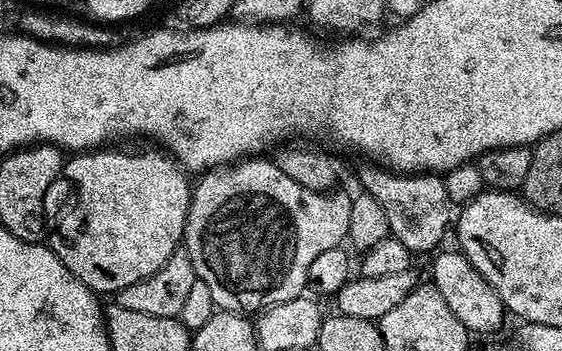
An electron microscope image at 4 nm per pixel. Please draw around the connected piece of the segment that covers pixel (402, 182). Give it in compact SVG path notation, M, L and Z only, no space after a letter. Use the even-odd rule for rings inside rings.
M361 164L357 178L361 181L360 189L375 196L387 216L389 233L410 255L428 255L442 245L445 233L451 230L451 203L447 196L445 179L437 172L419 174L399 174L376 164ZM441 242L441 243L440 243ZM429 250L429 251L428 251Z

